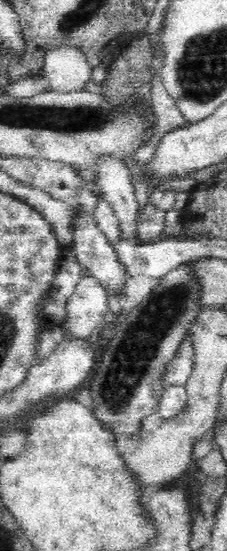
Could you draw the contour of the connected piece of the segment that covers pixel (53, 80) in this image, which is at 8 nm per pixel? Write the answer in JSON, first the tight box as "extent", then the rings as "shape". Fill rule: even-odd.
{"extent":[40,45,92,93],"shape":[[[60,45],[44,55],[40,74],[48,79],[52,90],[72,93],[86,89],[92,69],[79,46]]]}

